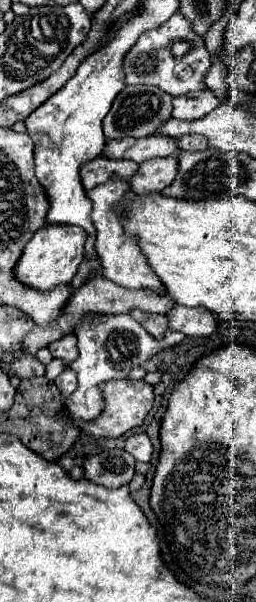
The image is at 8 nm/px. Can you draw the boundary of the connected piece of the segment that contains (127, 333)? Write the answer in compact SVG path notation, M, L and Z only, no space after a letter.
M97 315L91 325L81 323L77 329L77 347L79 347L79 359L71 363L71 369L79 377L79 387L75 393L71 393L65 399L65 407L71 415L71 419L77 421L93 421L103 413L105 399L101 395L99 385L109 379L125 379L127 373L143 365L147 359L151 359L157 351L163 347L171 347L175 343L181 343L185 337L181 332L167 331L161 341L151 337L135 319L115 319L113 315Z

